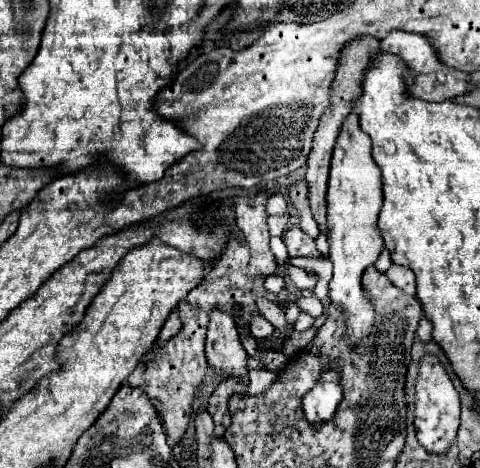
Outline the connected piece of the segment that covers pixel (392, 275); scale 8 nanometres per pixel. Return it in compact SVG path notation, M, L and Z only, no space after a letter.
M392 265L388 271L386 271L386 275L388 275L388 279L396 285L396 287L400 287L404 293L408 293L408 295L416 295L416 281L414 281L414 273L412 273L412 269L408 269L408 267L398 267L398 265Z

